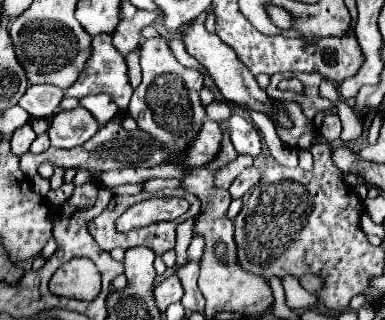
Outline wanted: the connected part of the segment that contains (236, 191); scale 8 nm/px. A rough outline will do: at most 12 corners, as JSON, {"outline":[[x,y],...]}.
{"outline":[[259,168],[245,170],[229,186],[233,198],[241,198],[247,188],[261,178]]}

